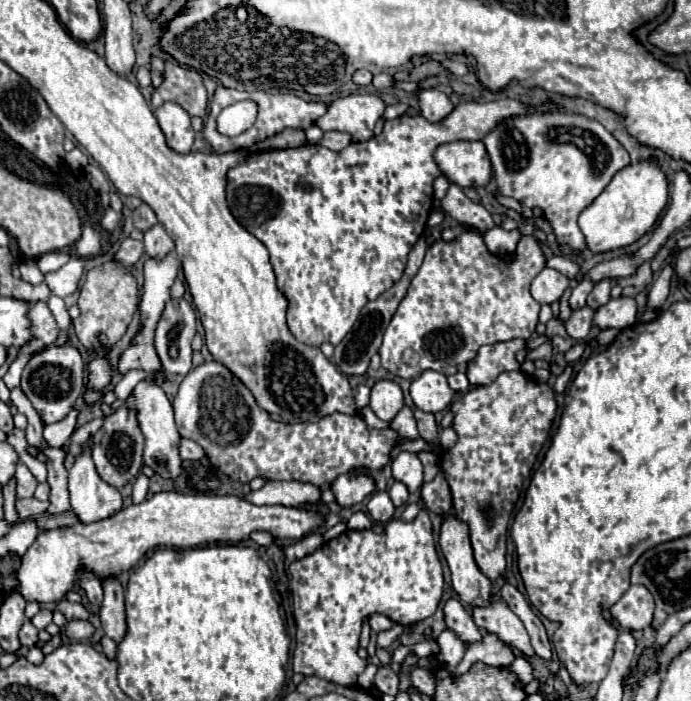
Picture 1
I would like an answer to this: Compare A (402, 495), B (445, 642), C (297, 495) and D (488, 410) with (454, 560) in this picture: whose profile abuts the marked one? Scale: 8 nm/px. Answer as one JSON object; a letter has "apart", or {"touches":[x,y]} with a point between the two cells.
{"A":"apart","B":"apart","C":"apart","D":{"touches":[472,546]}}

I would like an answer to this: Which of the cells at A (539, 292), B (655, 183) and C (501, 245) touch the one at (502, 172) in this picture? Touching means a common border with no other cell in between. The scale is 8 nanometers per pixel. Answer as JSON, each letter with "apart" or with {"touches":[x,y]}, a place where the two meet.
{"A":"apart","B":{"touches":[592,202]},"C":"apart"}

